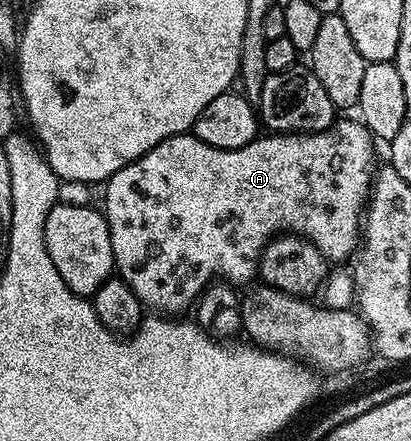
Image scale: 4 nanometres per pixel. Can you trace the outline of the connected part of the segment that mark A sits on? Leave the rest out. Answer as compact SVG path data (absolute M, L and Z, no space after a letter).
M354 119L355 121L341 120L331 124L323 132L262 134L252 142L248 142L248 146L236 150L213 148L205 144L203 140L197 140L193 134L173 136L160 142L152 150L148 150L148 154L144 154L139 160L134 160L116 174L112 174L104 184L104 189L106 188L104 213L111 230L114 267L117 275L121 276L124 282L128 282L128 286L132 286L132 294L136 294L136 298L140 298L143 309L154 314L165 314L167 317L174 318L185 313L182 311L191 303L190 308L215 278L230 286L246 283L249 285L251 283L249 280L258 276L258 260L262 256L264 246L279 234L293 234L311 240L320 250L322 259L327 262L346 259L349 261L360 247L360 229L364 224L364 213L374 186L376 175L374 147L376 147L376 141L366 129L365 124L357 119Z

